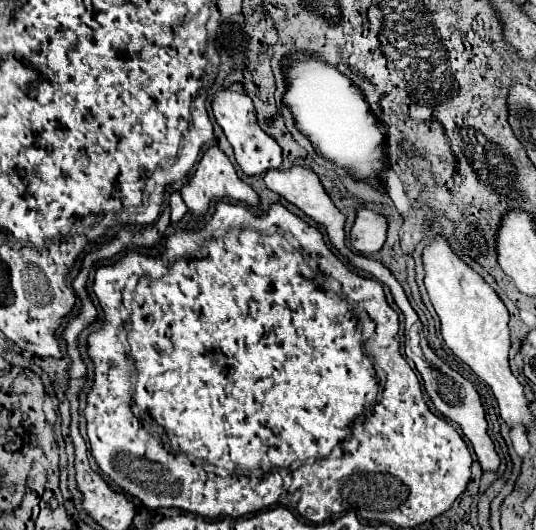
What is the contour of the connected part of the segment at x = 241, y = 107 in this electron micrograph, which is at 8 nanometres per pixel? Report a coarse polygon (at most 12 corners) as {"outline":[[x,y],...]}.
{"outline":[[219,90],[213,116],[245,176],[281,166],[253,100]]}

